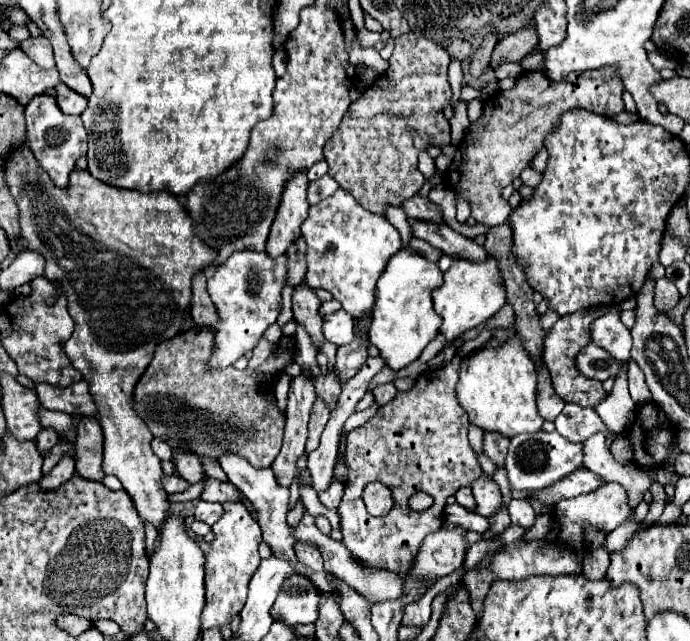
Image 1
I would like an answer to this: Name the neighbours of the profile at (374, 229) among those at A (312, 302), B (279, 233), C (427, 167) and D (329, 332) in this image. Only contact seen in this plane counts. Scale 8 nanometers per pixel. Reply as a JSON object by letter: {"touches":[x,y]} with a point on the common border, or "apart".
{"A":{"touches":[309,285]},"B":{"touches":[303,221]},"C":"apart","D":{"touches":[347,312]}}

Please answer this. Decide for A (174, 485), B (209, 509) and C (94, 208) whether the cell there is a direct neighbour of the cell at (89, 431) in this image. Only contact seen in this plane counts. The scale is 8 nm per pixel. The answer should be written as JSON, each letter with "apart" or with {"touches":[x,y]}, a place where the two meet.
{"A":"apart","B":"apart","C":{"touches":[103,444]}}

